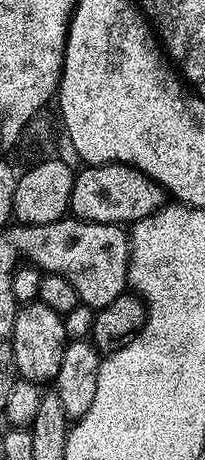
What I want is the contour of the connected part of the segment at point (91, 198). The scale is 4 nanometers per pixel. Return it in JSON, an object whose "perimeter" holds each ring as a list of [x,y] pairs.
{"perimeter":[[[93,164],[75,172],[69,212],[76,220],[130,226],[164,204],[163,187],[138,168],[131,168],[128,164]]]}

